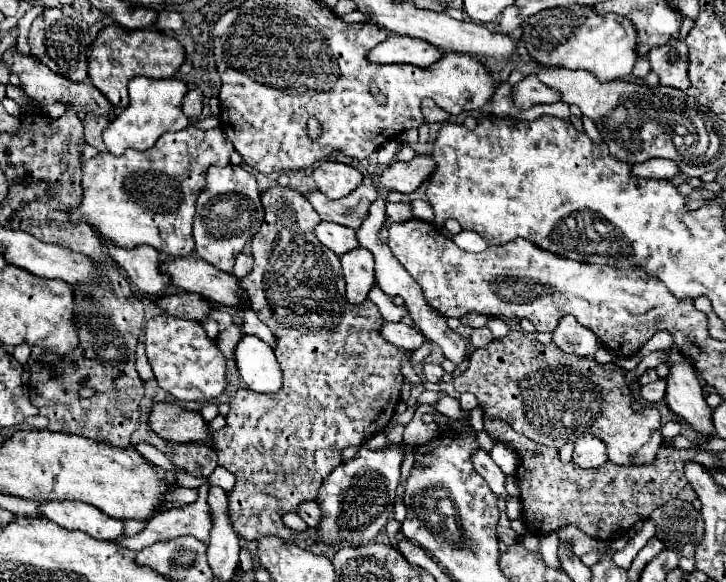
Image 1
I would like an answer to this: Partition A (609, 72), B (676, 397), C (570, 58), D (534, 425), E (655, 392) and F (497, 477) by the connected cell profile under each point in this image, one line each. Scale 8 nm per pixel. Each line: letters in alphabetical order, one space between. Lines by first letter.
A C
B
D
E
F

